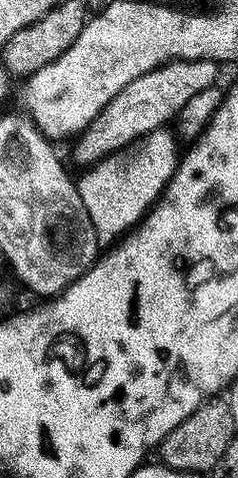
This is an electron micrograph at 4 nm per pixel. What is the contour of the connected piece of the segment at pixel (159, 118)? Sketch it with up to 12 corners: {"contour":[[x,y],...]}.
{"contour":[[173,60],[130,82],[75,141],[95,166],[167,129],[215,60]]}

